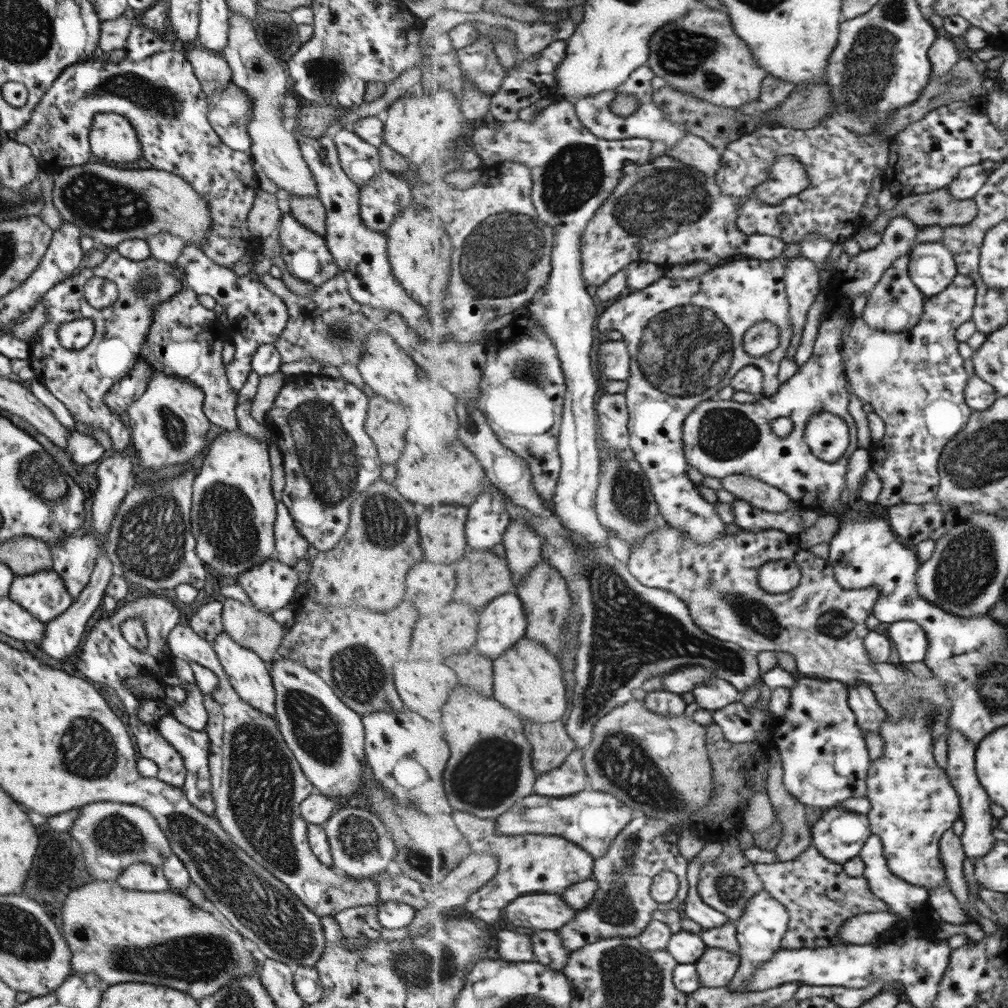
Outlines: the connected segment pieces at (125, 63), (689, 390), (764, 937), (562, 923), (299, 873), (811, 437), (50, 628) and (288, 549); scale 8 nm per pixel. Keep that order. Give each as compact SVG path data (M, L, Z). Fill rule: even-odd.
M183 49L158 52L138 61L130 61L127 58L117 63L85 60L70 64L60 71L59 76L31 111L29 120L9 138L28 146L38 168L53 174L55 170L63 167L87 163L91 154L88 133L94 114L115 113L123 116L137 132L140 157L149 162L150 168L176 174L207 203L210 229L199 249L215 264L232 270L234 264L245 254L254 254L255 248L261 243L261 238L253 236L246 223L247 213L259 189L258 173L248 152L231 150L219 141L206 117L207 101L190 62L184 59Z
M782 255L770 260L758 260L758 259L738 259L736 261L731 261L725 266L721 265L721 268L712 268L709 272L705 272L703 276L698 276L697 278L689 278L687 280L673 280L673 278L661 278L657 282L651 284L643 290L637 290L635 294L619 300L617 304L613 304L611 308L607 308L600 318L600 333L611 332L611 330L617 330L623 334L624 342L629 348L629 355L631 355L631 378L627 380L628 387L626 388L625 397L627 397L627 405L630 409L630 448L633 450L636 459L641 464L640 469L643 470L647 478L649 478L653 494L655 495L655 500L658 502L658 507L660 508L660 514L662 521L668 522L671 526L679 528L683 534L686 534L687 538L692 538L697 544L714 544L714 542L725 536L727 532L727 526L725 522L719 518L719 514L715 511L715 506L712 502L707 502L701 492L697 490L697 484L689 478L689 468L690 464L688 458L686 457L686 444L684 442L684 425L691 416L691 413L699 407L699 404L703 402L715 399L719 394L721 388L731 385L731 382L734 380L734 377L737 375L739 370L746 368L747 366L755 366L763 373L765 373L765 384L763 395L761 397L771 397L777 395L777 392L780 391L782 387L777 374L779 374L779 366L781 366L781 360L787 357L787 352L791 346L795 330L793 328L793 323L790 317L790 302L788 299L788 293L786 292L786 274L787 274L787 263L788 258L783 257ZM763 320L769 320L773 324L776 324L781 330L781 344L771 354L757 358L751 356L743 350L741 346L741 337L744 330L744 327L759 324Z
M763 890L749 900L742 918L735 922L738 930L738 941L740 942L741 965L738 974L729 984L731 990L743 990L745 992L754 972L759 970L759 966L769 962L773 956L777 956L777 952L782 949L782 940L789 928L787 926L789 920L791 918L789 918L787 908L781 902L777 902L777 899L768 891Z
M535 894L515 900L506 908L508 920L517 927L559 931L571 923L578 911L561 895Z
M187 624L177 625L169 631L169 634L166 638L166 646L170 651L171 656L180 658L186 662L196 662L199 666L203 668L209 669L218 680L218 687L209 693L203 693L202 695L202 703L204 709L207 713L207 722L204 730L209 737L209 752L211 756L208 757L208 771L210 772L210 789L212 794L212 799L214 802L214 817L216 818L219 828L223 830L223 832L227 832L229 834L229 840L239 848L239 850L243 850L245 854L249 858L251 858L257 864L260 864L263 868L266 868L270 874L277 878L280 882L283 882L283 885L290 891L295 894L297 897L312 913L315 913L318 917L320 916L327 916L331 915L336 917L339 913L343 910L351 910L354 907L362 907L373 904L377 902L377 883L375 881L371 881L369 878L367 879L360 879L356 878L353 879L351 877L347 877L338 873L331 867L325 866L324 864L319 863L317 858L311 853L311 850L308 846L307 841L307 823L302 820L300 816L300 802L305 800L307 796L309 796L312 792L315 792L314 786L307 780L307 777L302 773L298 762L295 760L293 753L288 749L288 746L285 744L283 737L280 735L278 731L278 725L276 722L266 714L262 712L256 711L250 704L247 704L245 701L242 701L239 698L239 695L234 691L234 688L231 686L229 682L228 676L225 674L225 671L222 669L214 650L212 649L212 645L208 643L206 640L203 640L200 636L197 636Z
M817 412L805 427L805 440L815 456L837 462L851 446L851 430L845 419Z
M106 554L100 556L94 564L92 571L90 572L89 580L87 584L79 591L77 598L66 608L64 612L61 612L59 616L41 623L44 628L40 643L38 647L46 654L49 654L51 658L57 658L62 660L71 656L77 648L79 648L79 642L83 638L83 632L87 631L87 620L91 617L97 607L102 604L102 594L106 589L109 577L112 572L116 571L116 568L111 564L110 560L107 560Z
M276 503L276 517L273 523L275 558L293 568L295 563L308 552L308 542L299 534L291 520L287 507Z

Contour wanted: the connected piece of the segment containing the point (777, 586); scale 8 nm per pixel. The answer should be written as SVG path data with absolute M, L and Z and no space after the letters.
M792 561L769 562L760 570L760 582L770 593L784 593L793 590L801 580L802 572Z

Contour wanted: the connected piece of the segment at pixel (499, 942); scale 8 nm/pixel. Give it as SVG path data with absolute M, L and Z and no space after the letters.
M503 929L497 934L494 956L504 962L527 963L535 961L534 942L531 936Z

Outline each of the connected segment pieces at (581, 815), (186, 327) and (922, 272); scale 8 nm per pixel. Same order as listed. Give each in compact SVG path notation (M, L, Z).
M590 789L568 797L529 795L511 807L511 811L505 812L494 821L497 824L497 832L507 836L543 833L565 836L567 840L593 854L595 860L599 860L635 816L635 810L616 796Z
M182 285L179 292L162 300L152 310L152 321L143 338L138 358L143 358L149 372L163 372L171 378L181 378L195 384L204 396L202 412L207 420L223 430L238 428L234 414L237 404L237 390L227 384L224 364L221 361L223 342L217 340L217 317L213 311L205 308L190 288Z
M942 241L916 245L909 255L910 275L914 283L926 293L927 298L945 291L958 275L958 263L954 259L954 252Z

